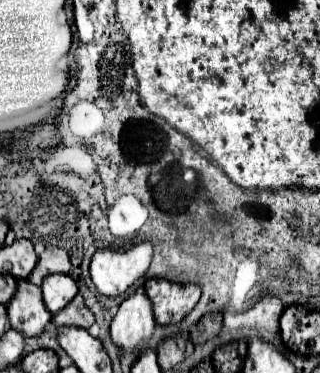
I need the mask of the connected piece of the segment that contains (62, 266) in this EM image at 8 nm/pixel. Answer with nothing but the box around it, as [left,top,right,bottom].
[28,247,70,285]

